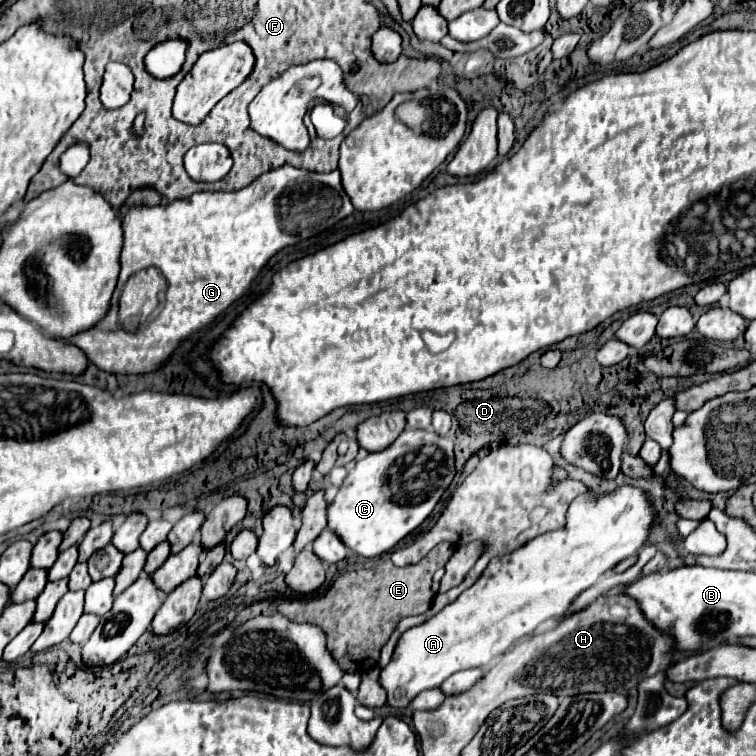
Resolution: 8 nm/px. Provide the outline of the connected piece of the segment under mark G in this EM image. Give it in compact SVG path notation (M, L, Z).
M282 166L278 170L266 172L256 178L250 186L236 192L196 192L186 200L174 200L160 206L136 206L126 216L122 216L124 226L124 248L122 248L122 272L118 278L116 290L122 290L124 282L138 270L156 266L168 280L168 302L154 322L138 332L126 332L118 322L118 302L112 300L110 314L98 322L92 330L80 332L72 338L72 344L84 350L88 360L104 372L114 374L150 374L164 366L164 362L174 354L184 338L198 332L200 328L212 324L230 304L242 298L250 284L256 280L258 272L266 262L278 254L282 248L298 244L322 224L332 228L336 222L344 220L354 212L354 206L348 194L342 188L340 172L330 174L298 170L294 166Z

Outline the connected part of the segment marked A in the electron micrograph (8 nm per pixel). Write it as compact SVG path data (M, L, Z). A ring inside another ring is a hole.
M624 484L612 492L588 490L578 496L568 510L564 528L490 560L474 586L436 616L400 636L390 664L380 672L388 704L406 708L422 690L438 688L458 670L490 666L518 638L550 618L560 618L570 602L594 586L606 570L644 548L656 524L654 498L638 486Z

